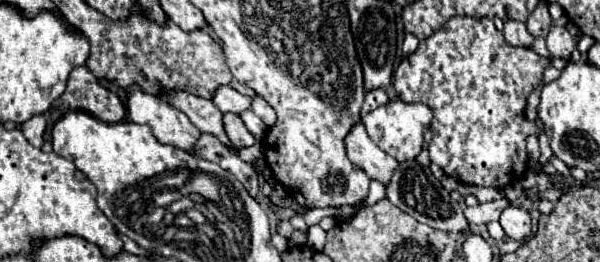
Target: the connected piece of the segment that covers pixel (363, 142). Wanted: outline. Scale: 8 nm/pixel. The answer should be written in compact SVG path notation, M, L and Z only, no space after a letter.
M357 122L351 132L345 136L345 150L349 160L359 166L369 178L379 180L383 184L389 182L393 170L397 168L397 160L383 152L363 128L361 122Z

